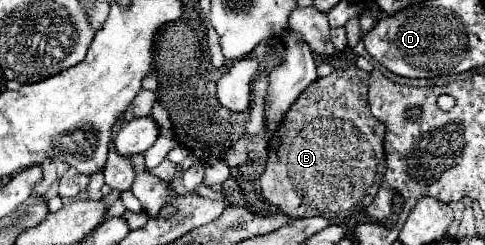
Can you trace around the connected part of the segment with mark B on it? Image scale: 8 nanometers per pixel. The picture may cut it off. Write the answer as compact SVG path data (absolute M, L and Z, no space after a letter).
M357 67L337 69L313 81L269 143L261 191L267 201L291 217L321 215L335 225L367 209L385 173L383 137L387 127L369 113L369 73Z

